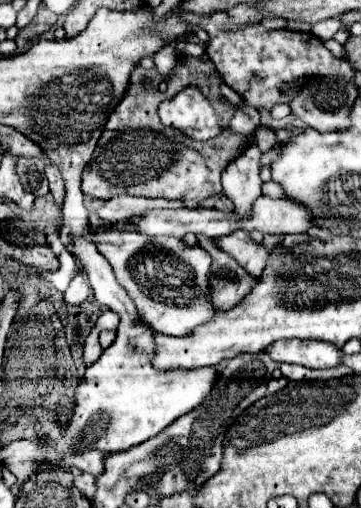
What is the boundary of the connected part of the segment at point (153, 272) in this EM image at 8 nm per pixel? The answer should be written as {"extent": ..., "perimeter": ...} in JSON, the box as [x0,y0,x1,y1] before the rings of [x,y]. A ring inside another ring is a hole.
{"extent":[93,229,216,337],"perimeter":[[[126,229],[96,232],[93,242],[112,265],[118,283],[132,297],[142,321],[154,331],[182,337],[216,315],[216,309],[208,303],[212,259],[202,247],[184,247],[176,237],[144,237],[138,231]],[[184,289],[188,289],[188,295],[182,293]]]}

